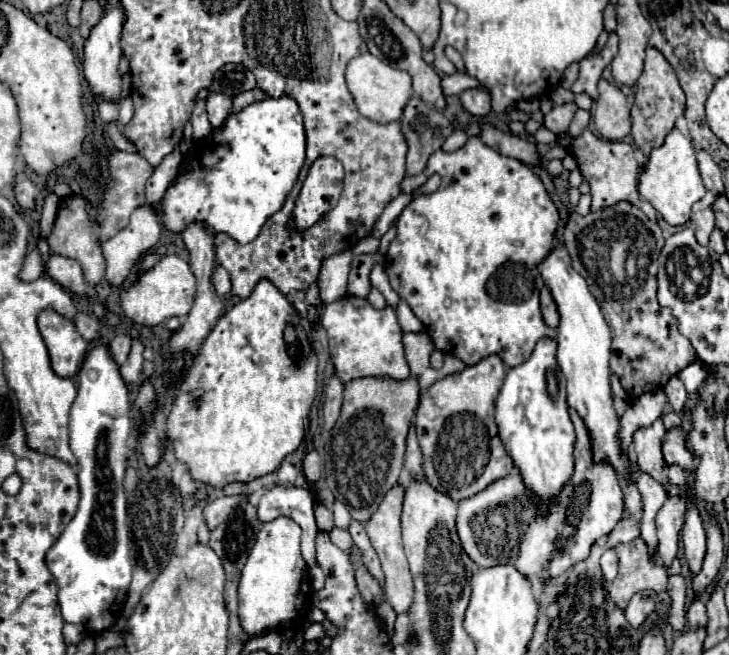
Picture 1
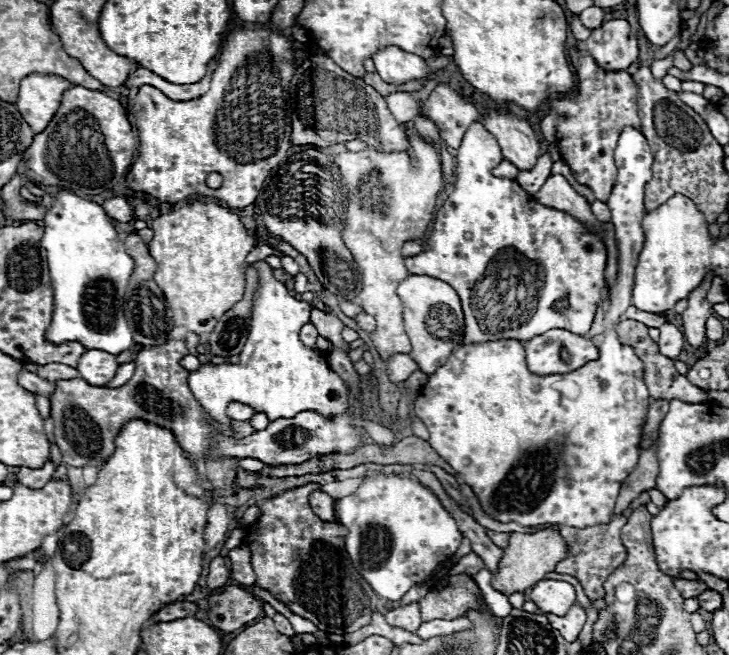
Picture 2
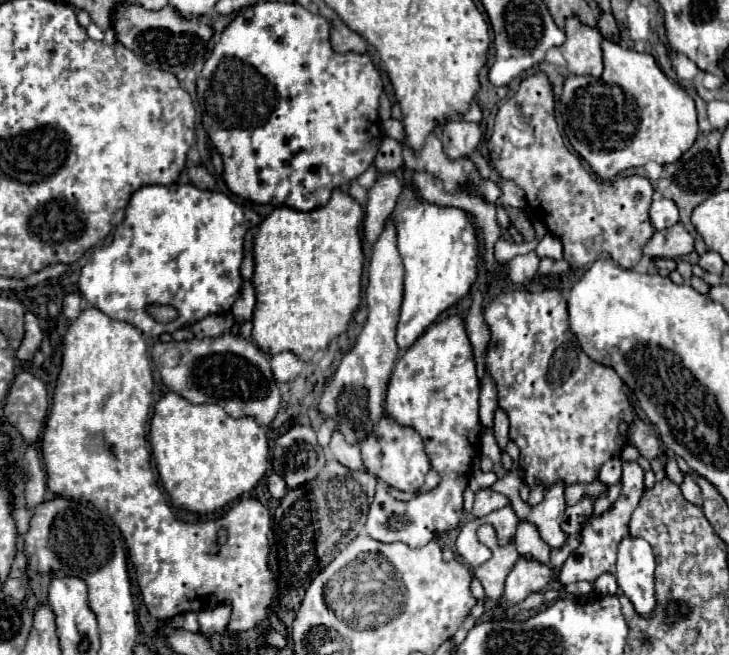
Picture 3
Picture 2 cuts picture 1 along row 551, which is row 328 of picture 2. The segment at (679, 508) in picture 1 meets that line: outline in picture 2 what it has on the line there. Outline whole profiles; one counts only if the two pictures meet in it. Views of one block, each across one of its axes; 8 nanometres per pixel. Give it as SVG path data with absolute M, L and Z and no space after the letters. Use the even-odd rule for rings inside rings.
M666 322L664 326L660 326L658 346L660 346L660 354L664 354L668 358L674 358L674 356L680 354L682 346L684 346L684 336L674 324Z

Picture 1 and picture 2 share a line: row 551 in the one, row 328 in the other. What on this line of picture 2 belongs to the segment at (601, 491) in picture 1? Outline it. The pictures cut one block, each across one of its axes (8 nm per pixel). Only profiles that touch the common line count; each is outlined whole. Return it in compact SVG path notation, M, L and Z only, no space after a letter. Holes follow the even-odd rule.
M438 84L428 100L422 102L422 116L438 126L442 140L450 148L458 148L460 142L462 148L458 148L456 154L456 188L438 210L434 230L428 238L428 250L408 256L406 268L410 274L440 278L458 292L464 308L462 344L492 342L500 338L530 340L532 336L540 336L540 332L554 328L586 334L602 300L606 270L606 248L602 238L588 232L580 220L542 206L534 198L522 198L528 194L516 180L492 176L490 170L494 168L494 162L502 162L500 146L496 144L496 138L480 122L476 122L478 110L448 84Z

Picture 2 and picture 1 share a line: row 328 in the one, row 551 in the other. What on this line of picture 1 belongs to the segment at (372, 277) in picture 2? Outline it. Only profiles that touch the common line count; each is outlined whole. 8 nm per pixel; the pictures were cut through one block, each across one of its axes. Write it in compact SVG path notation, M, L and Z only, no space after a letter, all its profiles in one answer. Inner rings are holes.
M396 484L394 488L390 488L384 496L384 500L380 502L378 510L370 516L370 520L366 522L366 532L368 532L368 538L372 542L372 548L376 550L376 554L380 556L380 562L382 562L382 570L386 574L386 588L384 588L384 594L386 594L386 600L394 606L394 610L398 614L406 612L412 604L412 598L414 598L414 584L412 584L412 574L408 570L408 560L406 560L406 554L404 554L404 548L402 548L402 530L400 530L400 516L402 516L402 500L404 500L404 486Z

